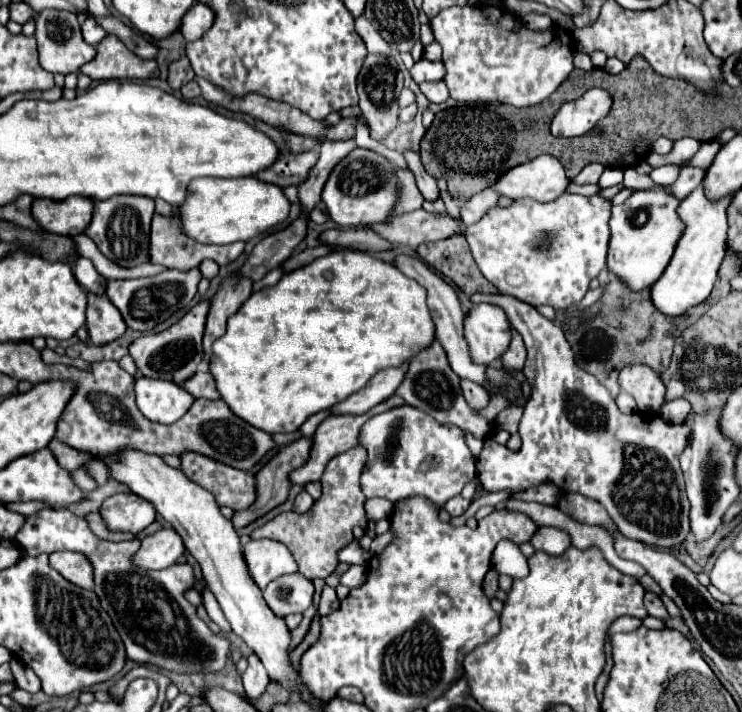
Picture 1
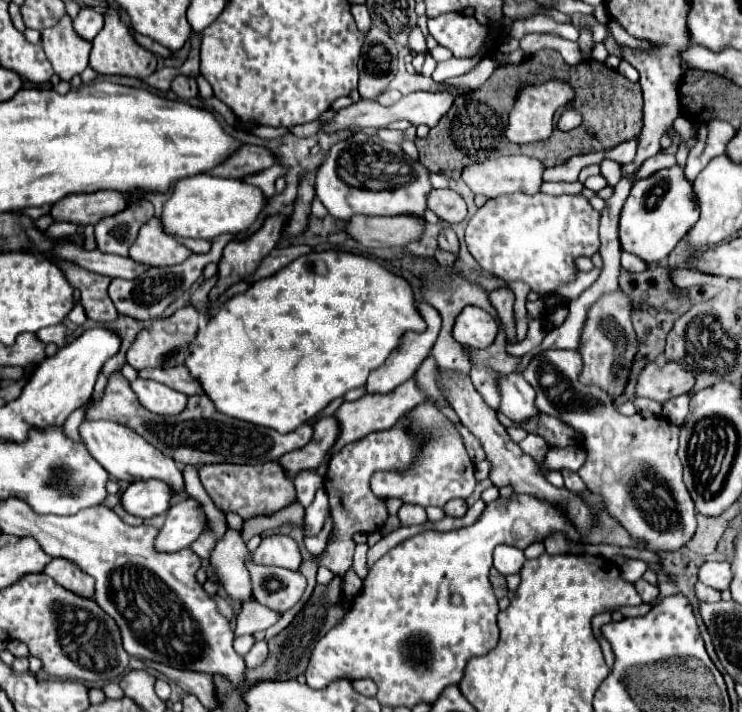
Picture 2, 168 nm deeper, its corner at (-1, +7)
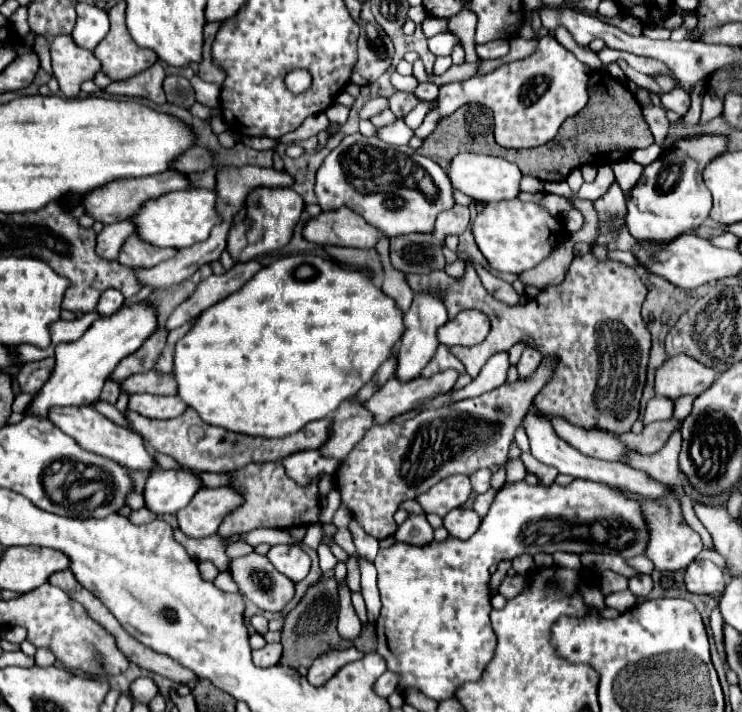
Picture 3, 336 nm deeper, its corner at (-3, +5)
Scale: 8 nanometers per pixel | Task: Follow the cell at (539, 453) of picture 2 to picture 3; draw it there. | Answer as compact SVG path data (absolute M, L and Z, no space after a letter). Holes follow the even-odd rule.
M523 452L523 454L521 454L521 460L523 460L525 468L527 468L529 472L533 472L543 484L551 484L551 482L555 480L557 468L551 468L551 466L547 466L547 464L541 464L539 460L535 460L535 456L533 456L531 452Z

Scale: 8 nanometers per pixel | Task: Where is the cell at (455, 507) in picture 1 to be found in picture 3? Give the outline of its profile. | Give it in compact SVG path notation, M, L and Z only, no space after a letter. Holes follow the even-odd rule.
M455 508L443 518L443 526L447 528L449 536L459 540L467 540L469 536L473 536L479 524L481 524L481 518L477 516L477 512L467 508Z

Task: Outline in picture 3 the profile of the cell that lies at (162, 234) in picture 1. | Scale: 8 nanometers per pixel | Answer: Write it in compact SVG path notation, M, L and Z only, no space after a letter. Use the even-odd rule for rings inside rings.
M131 236L121 248L119 262L129 268L137 268L137 266L145 268L145 266L155 266L163 260L169 260L175 254L177 254L175 248L155 248L153 244L141 240L139 236Z

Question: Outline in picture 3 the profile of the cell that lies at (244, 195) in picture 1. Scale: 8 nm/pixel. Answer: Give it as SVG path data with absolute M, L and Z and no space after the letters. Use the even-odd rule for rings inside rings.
M187 188L169 192L143 204L139 214L131 220L137 224L137 236L149 240L149 244L155 244L159 248L187 248L207 240L213 226L223 222L223 216L217 212L217 200L217 192L209 188Z

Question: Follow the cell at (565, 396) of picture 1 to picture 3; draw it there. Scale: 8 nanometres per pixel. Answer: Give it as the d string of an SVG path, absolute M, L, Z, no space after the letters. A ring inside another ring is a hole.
M663 484L663 488L665 488L665 494L659 500L651 500L647 496L639 496L637 492L629 492L629 490L619 490L619 488L613 488L613 490L621 492L627 498L633 498L633 500L641 502L643 520L645 520L647 530L649 530L649 542L647 542L645 556L655 564L655 568L659 572L675 572L675 570L687 568L697 558L697 554L703 548L703 542L701 542L699 534L685 522L683 510L681 510L681 500L677 498L675 490L665 486L665 484Z

